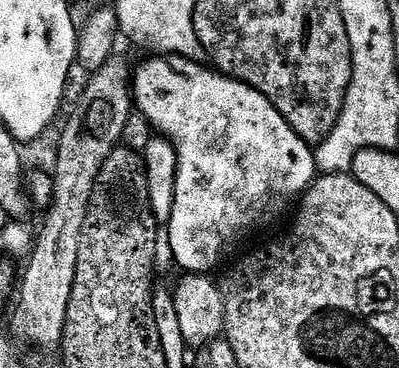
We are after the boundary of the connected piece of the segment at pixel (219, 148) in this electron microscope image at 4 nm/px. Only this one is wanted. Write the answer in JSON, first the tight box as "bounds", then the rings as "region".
{"bounds":[132,56,319,275],"region":[[[171,56],[169,59],[150,59],[154,61],[146,61],[132,77],[132,97],[136,102],[136,109],[143,113],[156,128],[159,129],[163,138],[174,142],[174,148],[178,151],[178,175],[177,181],[172,188],[174,196],[174,206],[172,207],[172,215],[170,216],[170,236],[168,244],[170,244],[170,253],[174,256],[174,261],[180,268],[186,269],[190,275],[206,275],[214,269],[222,261],[222,256],[226,253],[226,248],[237,239],[241,233],[246,233],[249,229],[254,229],[262,220],[265,219],[266,213],[274,213],[277,209],[282,209],[286,205],[286,201],[301,198],[308,189],[314,184],[316,174],[319,172],[316,153],[311,146],[300,139],[300,135],[296,135],[296,131],[289,123],[280,115],[280,111],[267,97],[260,95],[260,91],[256,91],[252,87],[248,87],[242,81],[235,81],[233,77],[225,76],[217,71],[211,71],[209,68],[201,69],[203,66],[194,61],[188,61],[185,57]]]}

